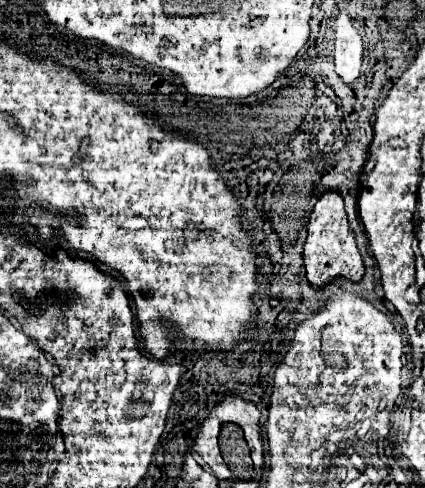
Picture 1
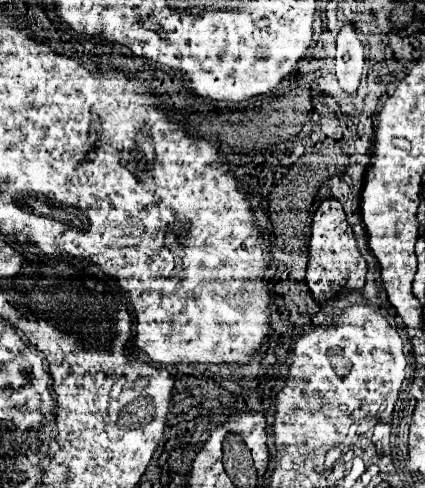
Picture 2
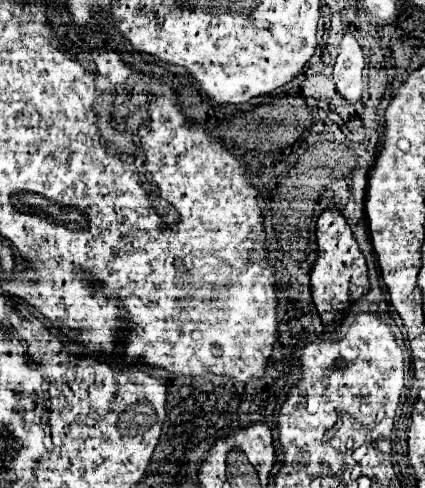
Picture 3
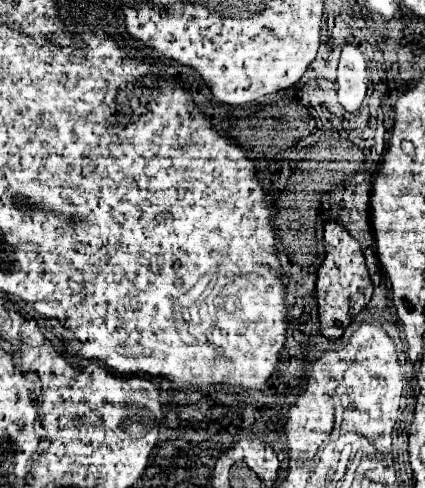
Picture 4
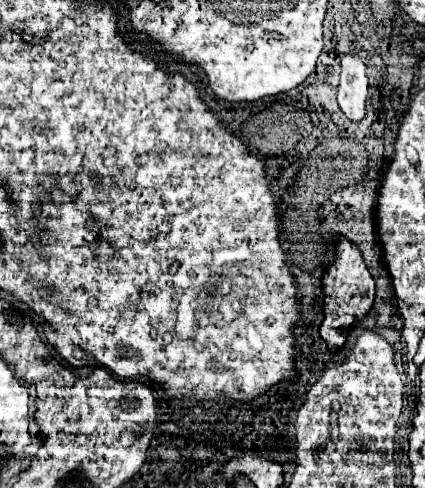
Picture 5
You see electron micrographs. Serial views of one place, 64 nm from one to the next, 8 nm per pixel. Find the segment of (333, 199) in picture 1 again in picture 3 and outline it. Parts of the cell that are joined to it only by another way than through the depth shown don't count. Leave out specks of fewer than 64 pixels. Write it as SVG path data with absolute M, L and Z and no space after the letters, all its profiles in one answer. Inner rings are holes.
M328 208L318 216L316 244L318 244L318 252L316 252L318 258L310 270L312 298L322 322L336 326L340 324L340 318L336 318L336 314L346 310L354 300L358 300L370 288L366 278L366 260L354 240L354 234L346 218L336 208Z

